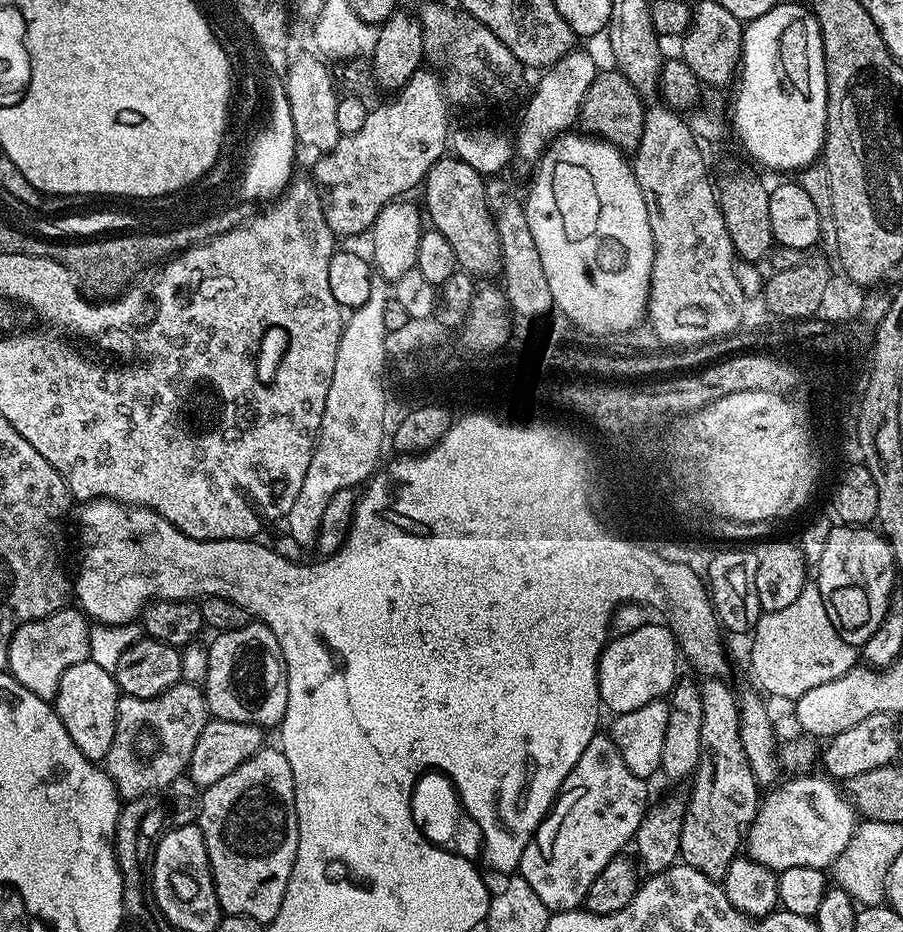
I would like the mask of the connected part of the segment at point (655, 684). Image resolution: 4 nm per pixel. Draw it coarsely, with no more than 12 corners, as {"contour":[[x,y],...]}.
{"contour":[[664,622],[604,645],[600,702],[612,714],[665,699],[677,639]]}

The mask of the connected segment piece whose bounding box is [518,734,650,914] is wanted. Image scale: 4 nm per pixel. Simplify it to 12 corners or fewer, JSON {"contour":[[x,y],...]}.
{"contour":[[590,738],[520,859],[549,913],[579,909],[635,841],[648,786]]}

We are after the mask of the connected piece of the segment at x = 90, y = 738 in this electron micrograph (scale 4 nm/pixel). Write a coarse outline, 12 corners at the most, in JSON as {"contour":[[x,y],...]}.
{"contour":[[90,658],[62,674],[54,707],[88,760],[114,742],[121,695]]}

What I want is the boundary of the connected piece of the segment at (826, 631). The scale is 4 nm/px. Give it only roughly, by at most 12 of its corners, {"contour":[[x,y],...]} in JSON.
{"contour":[[812,582],[763,613],[752,676],[806,694],[858,664]]}

